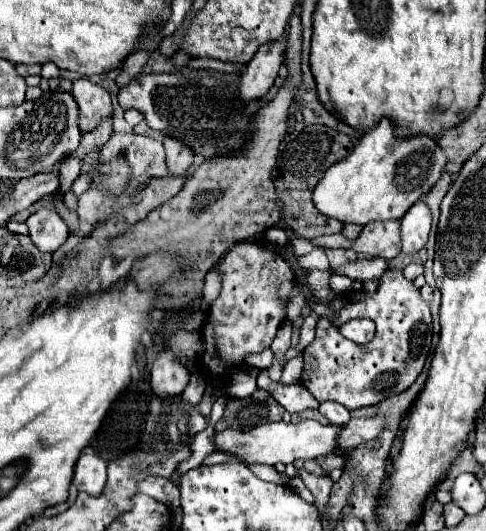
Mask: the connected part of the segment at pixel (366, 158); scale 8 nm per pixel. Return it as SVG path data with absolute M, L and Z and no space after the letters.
M382 117L380 123L364 133L360 143L354 147L352 155L338 161L334 167L330 167L320 183L314 189L314 205L318 211L322 211L328 217L340 219L342 223L358 223L366 225L368 221L388 221L388 219L402 219L404 213L426 193L438 179L442 177L442 171L446 169L446 153L442 147L438 147L438 141L428 135L414 135L414 137L396 137L396 125Z

